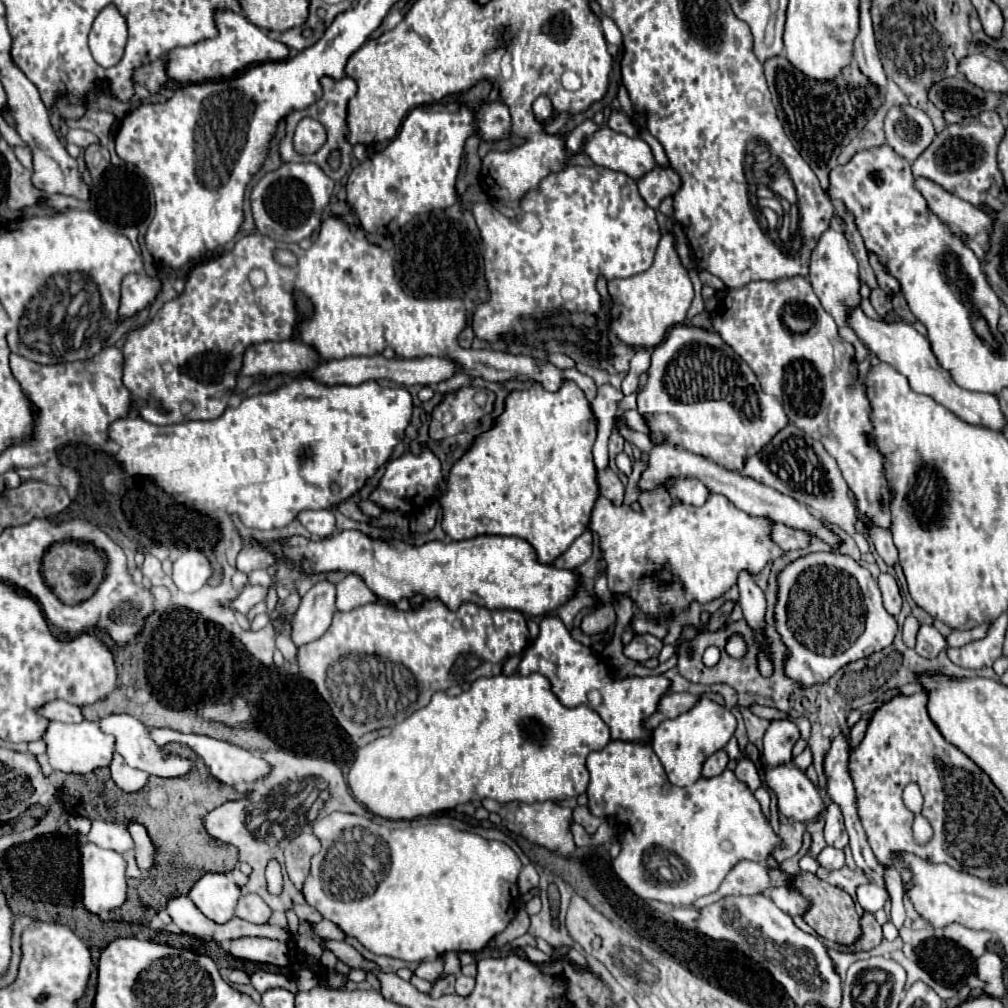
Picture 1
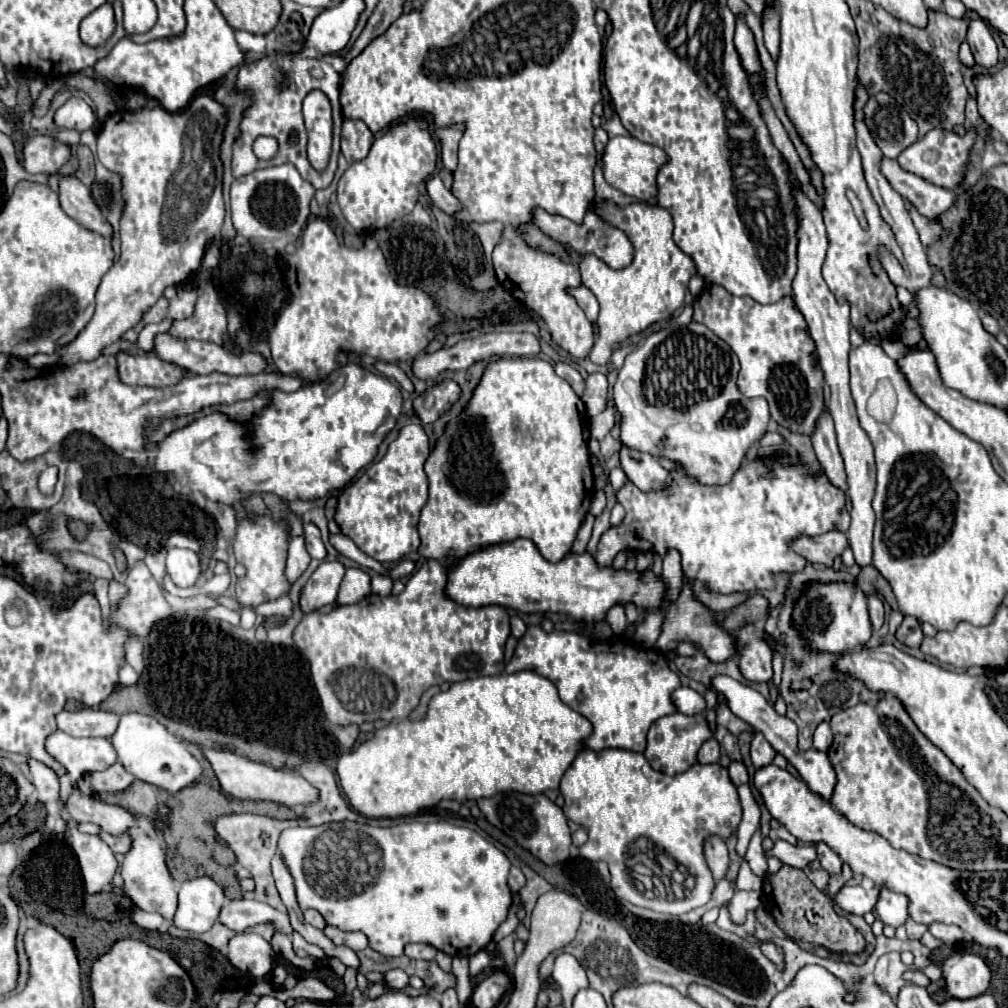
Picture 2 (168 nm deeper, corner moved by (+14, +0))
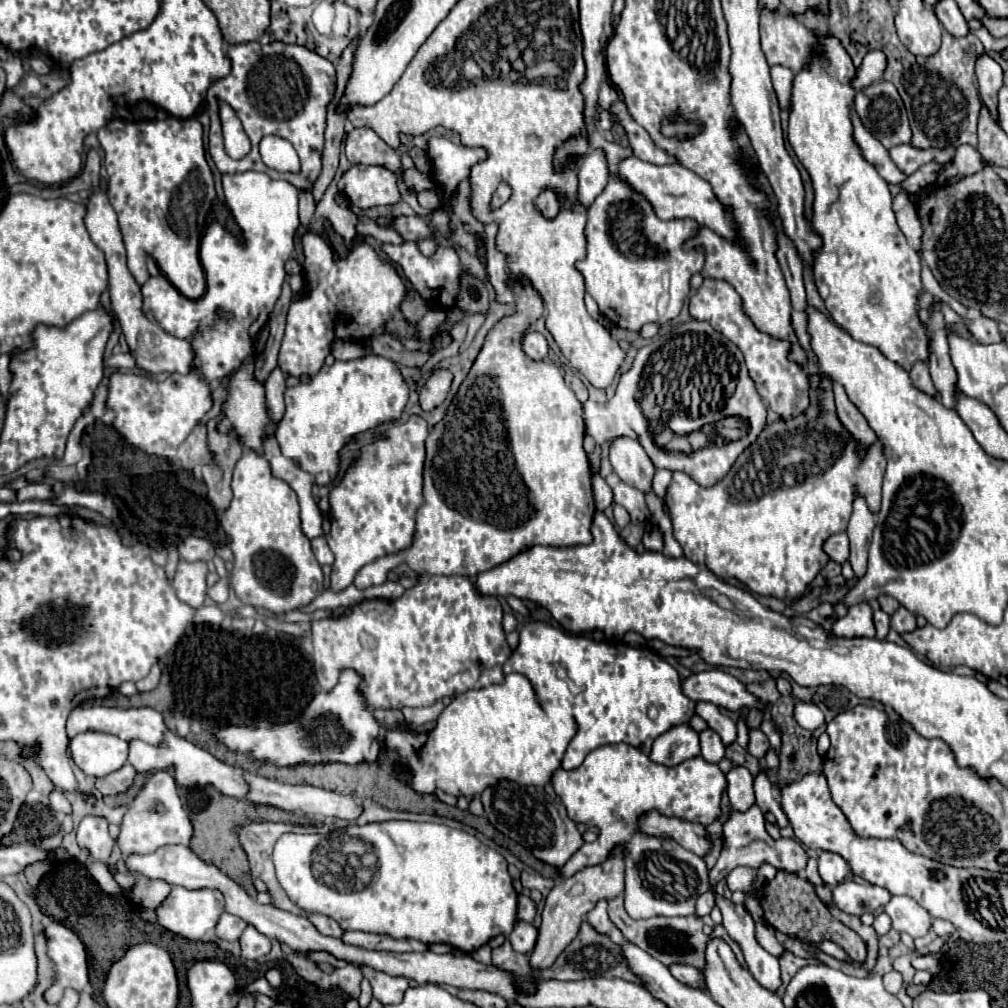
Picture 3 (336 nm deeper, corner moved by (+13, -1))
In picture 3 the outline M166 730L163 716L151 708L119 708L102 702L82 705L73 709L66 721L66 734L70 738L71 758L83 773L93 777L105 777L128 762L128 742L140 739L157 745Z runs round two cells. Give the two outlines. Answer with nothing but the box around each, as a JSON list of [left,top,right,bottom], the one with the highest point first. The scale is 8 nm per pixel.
[[66,702,166,745],[70,731,128,777]]

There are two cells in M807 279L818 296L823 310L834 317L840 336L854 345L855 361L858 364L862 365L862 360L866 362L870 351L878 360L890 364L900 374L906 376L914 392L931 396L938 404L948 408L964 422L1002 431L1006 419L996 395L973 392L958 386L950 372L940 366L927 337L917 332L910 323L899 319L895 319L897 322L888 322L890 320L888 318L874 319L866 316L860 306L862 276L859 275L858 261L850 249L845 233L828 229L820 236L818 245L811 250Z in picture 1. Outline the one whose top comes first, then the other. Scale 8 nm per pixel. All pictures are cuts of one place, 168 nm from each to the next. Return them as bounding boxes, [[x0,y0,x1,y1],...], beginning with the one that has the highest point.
[[807,229,869,365],[848,305,1006,431]]

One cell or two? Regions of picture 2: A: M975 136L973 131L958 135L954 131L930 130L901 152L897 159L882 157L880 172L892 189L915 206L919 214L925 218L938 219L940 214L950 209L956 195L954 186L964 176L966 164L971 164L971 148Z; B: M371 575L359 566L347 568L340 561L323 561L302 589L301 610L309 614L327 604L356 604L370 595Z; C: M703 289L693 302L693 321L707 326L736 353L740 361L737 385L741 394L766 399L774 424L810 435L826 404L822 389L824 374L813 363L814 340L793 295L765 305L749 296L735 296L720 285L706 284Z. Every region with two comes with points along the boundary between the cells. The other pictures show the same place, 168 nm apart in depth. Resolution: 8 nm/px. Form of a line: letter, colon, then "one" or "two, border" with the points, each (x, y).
A: two, border (897, 159), (897, 163), (907, 171), (919, 175), (932, 184), (953, 190)
B: two, border (347, 568), (339, 583), (336, 602)
C: one

